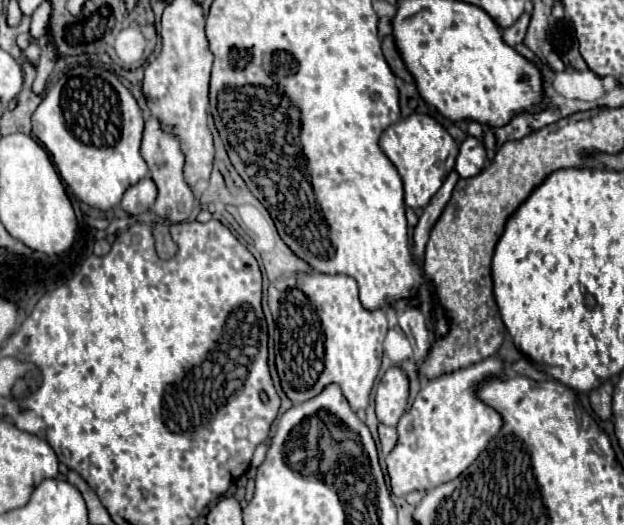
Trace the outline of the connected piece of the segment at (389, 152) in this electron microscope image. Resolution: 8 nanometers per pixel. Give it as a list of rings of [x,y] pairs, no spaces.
[[[413,113],[407,119],[397,121],[389,129],[385,129],[379,145],[389,161],[397,167],[405,185],[405,205],[413,209],[425,207],[441,189],[445,177],[455,167],[455,157],[459,153],[459,145],[447,133],[447,129],[433,117],[421,113]]]

